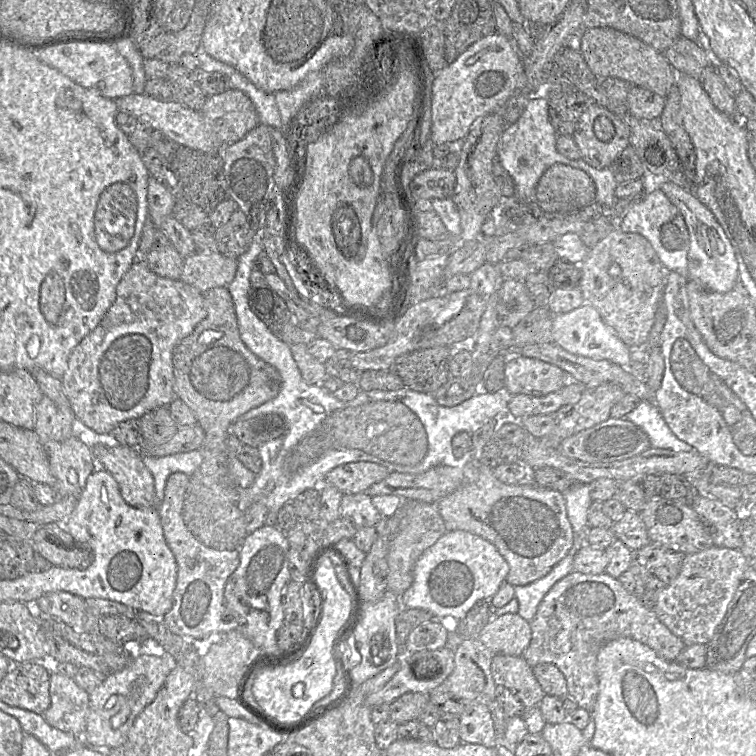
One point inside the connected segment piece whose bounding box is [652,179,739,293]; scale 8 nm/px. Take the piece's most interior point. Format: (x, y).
(712, 262)

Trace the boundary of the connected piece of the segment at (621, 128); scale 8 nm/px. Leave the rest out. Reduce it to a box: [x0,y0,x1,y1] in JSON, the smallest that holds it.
[572,103,630,168]

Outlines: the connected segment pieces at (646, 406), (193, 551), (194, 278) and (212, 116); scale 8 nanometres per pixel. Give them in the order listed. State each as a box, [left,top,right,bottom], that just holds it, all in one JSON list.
[[625,400,693,452],[157,472,239,641],[180,251,237,293],[200,89,259,147]]

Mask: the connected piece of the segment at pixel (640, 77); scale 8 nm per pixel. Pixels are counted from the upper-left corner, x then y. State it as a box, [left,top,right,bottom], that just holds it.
[579,27,678,98]

